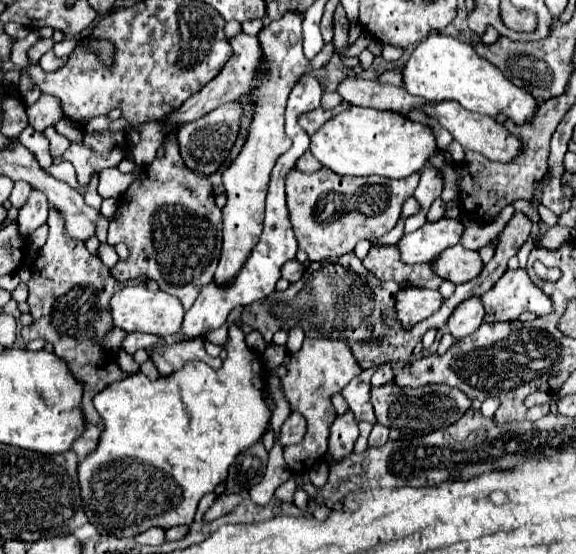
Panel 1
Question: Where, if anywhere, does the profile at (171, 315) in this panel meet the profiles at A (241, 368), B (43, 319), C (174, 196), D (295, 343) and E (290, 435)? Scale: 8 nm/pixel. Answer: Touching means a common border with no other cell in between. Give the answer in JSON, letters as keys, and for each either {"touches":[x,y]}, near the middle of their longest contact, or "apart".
{"A":"apart","B":{"touches":[109,307]},"C":{"touches":[175,296]},"D":"apart","E":"apart"}

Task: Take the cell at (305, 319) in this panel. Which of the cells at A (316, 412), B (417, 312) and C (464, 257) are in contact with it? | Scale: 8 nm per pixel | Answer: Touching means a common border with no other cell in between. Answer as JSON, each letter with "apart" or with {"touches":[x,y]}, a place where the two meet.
{"A":{"touches":[338,338]},"B":{"touches":[418,322]},"C":{"touches":[472,278]}}

